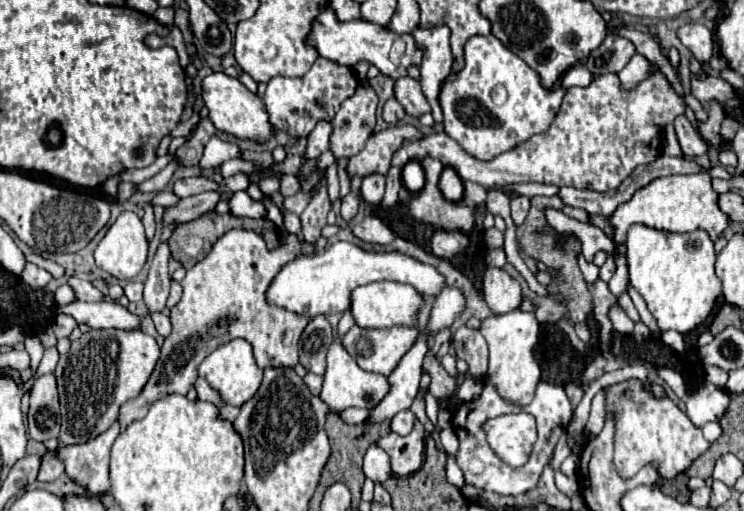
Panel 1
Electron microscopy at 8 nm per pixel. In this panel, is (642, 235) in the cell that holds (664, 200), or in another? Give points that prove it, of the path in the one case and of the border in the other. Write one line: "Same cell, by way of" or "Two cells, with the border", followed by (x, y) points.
Two cells, with the border (624, 243), (630, 226), (639, 223), (645, 224), (650, 228), (656, 228), (656, 230), (665, 230), (673, 233), (691, 232)

